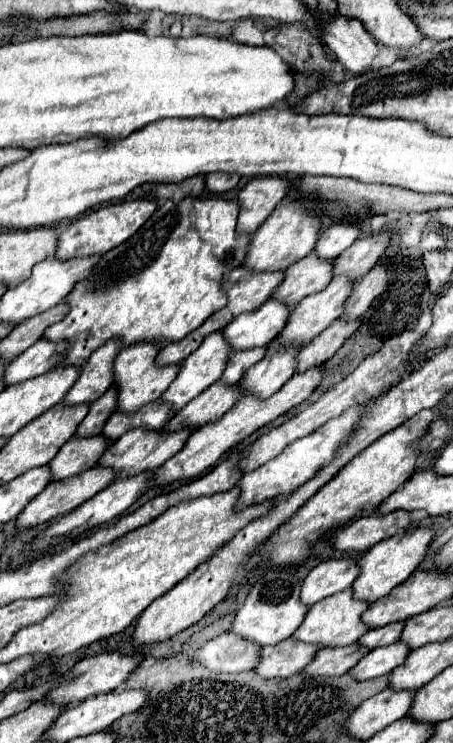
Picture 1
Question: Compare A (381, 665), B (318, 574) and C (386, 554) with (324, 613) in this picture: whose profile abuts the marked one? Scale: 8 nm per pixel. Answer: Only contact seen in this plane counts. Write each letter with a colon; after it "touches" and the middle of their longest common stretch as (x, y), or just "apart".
A: apart
B: touches (330, 595)
C: touches (356, 598)

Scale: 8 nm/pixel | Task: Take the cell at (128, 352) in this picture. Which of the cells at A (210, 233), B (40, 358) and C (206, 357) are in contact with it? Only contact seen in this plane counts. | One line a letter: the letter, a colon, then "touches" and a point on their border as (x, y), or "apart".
A: touches (144, 340)
B: apart
C: touches (171, 383)

